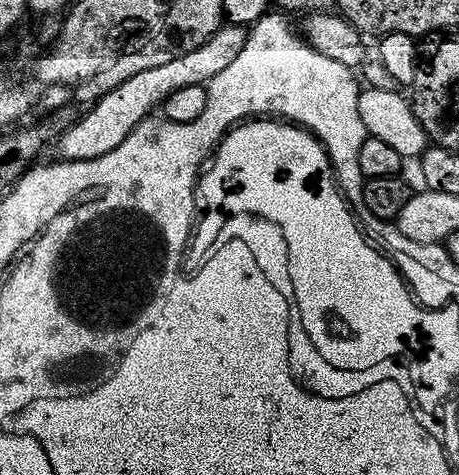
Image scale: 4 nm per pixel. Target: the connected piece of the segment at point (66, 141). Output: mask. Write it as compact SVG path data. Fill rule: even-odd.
M223 25L204 45L184 53L180 57L172 57L172 61L164 61L164 65L142 65L138 72L128 81L116 85L112 93L104 93L104 97L89 108L87 115L71 122L59 134L56 140L58 159L91 159L104 157L104 153L112 153L132 129L140 121L151 118L161 108L162 103L176 89L185 89L188 85L205 85L216 73L221 73L227 65L232 65L236 57L240 57L240 49L246 47L247 28L233 25ZM74 123L74 124L73 124Z

